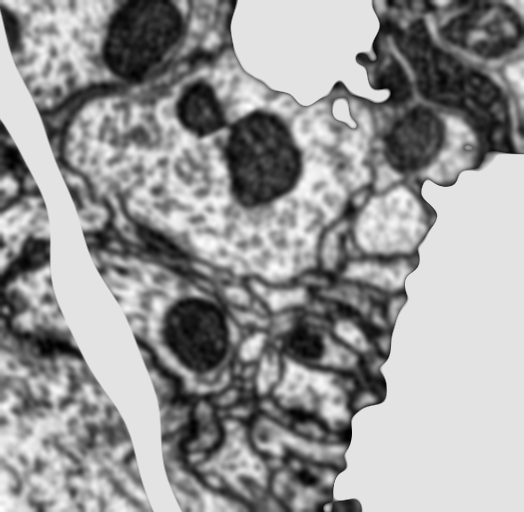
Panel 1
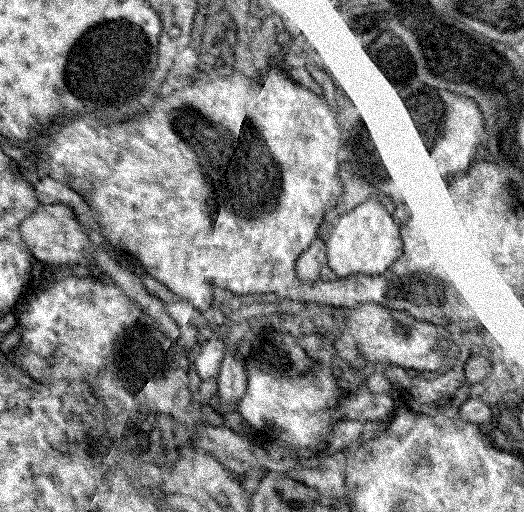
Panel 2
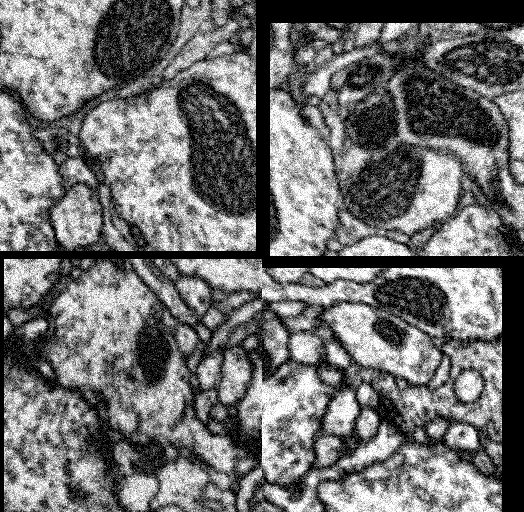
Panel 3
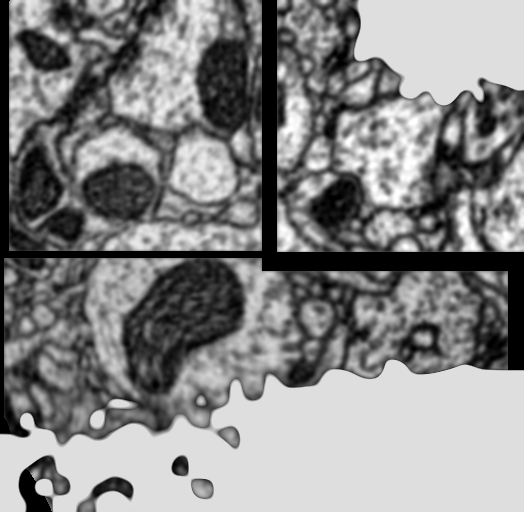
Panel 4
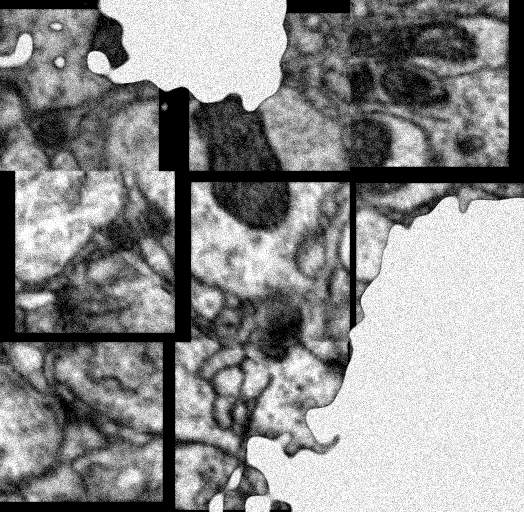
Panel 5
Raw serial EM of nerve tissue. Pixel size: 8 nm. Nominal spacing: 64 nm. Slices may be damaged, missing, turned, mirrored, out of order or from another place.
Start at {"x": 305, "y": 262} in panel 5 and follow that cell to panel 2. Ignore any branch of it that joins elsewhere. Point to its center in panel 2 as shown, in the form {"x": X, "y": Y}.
{"x": 308, "y": 265}

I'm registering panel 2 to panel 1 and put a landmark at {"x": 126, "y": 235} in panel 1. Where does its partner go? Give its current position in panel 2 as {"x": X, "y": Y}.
{"x": 96, "y": 257}

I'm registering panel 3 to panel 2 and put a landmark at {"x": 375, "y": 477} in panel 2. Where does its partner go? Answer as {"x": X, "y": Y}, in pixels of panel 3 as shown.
{"x": 350, "y": 498}

